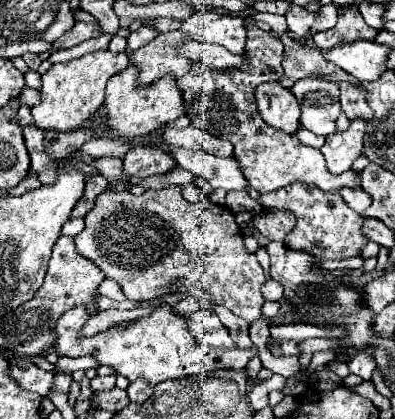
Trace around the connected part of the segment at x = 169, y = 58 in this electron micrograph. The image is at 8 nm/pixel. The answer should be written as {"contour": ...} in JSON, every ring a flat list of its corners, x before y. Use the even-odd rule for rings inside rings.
{"contour":[[177,29,177,31,161,33,145,47,131,51,129,59,139,71,137,85,151,85,165,75,171,75,177,79,177,77,189,73,193,61,177,55,177,47,185,41,189,41,189,39,183,37,183,33,179,33,179,29]]}

